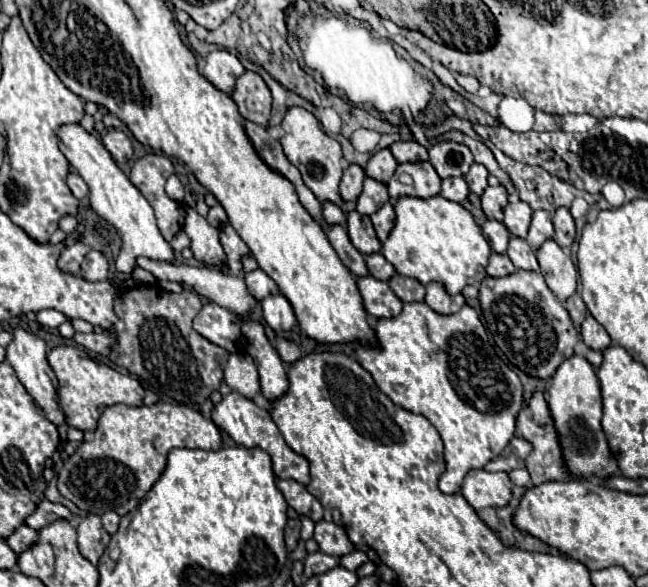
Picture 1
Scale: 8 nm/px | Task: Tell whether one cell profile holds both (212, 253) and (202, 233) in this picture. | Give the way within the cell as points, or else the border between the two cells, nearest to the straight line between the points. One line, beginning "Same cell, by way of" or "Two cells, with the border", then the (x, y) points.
Same cell, by way of (213, 240)

